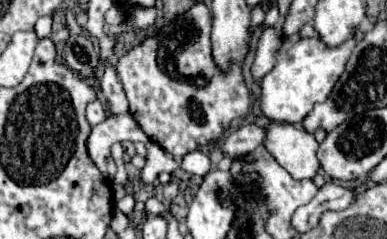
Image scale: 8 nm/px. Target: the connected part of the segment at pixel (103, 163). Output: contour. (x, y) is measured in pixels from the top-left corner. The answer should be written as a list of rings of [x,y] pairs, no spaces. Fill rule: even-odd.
[[[130,113],[112,115],[100,125],[92,127],[92,133],[86,141],[88,155],[92,163],[100,169],[102,179],[110,183],[114,181],[114,175],[116,175],[116,163],[110,157],[110,143],[114,141],[148,141],[148,137]]]

